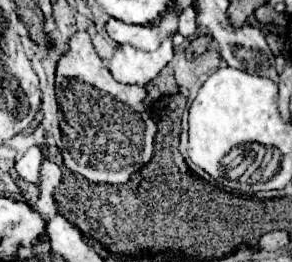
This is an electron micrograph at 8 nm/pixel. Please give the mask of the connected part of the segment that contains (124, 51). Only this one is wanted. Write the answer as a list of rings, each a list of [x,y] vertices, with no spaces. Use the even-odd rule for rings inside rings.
[[[171,37],[155,51],[139,51],[131,45],[119,45],[109,61],[111,75],[121,83],[145,85],[159,75],[159,71],[173,59]]]

